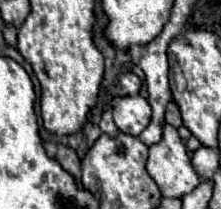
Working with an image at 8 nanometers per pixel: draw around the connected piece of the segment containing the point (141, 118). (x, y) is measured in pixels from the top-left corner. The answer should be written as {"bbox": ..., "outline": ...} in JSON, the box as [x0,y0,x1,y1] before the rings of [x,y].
{"bbox":[112,95,152,135],"outline":[[[126,95],[126,97],[118,97],[114,101],[112,115],[114,115],[114,123],[118,125],[118,129],[122,133],[140,135],[146,129],[146,125],[150,123],[152,111],[144,97]]]}

